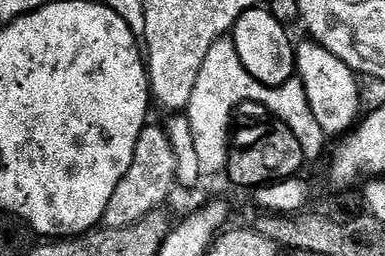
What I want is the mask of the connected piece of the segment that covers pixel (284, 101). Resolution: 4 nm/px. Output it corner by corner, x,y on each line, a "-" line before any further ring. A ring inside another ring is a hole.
224,38
213,42
209,54
205,54
205,62
201,62
201,74
197,74
197,82
193,86
193,98
189,98
185,115
189,126
193,130
193,143
197,150
197,159
204,177
210,178
224,171
227,167
227,154
233,135
231,128
231,115
238,104
264,104
270,115
275,116
293,134
297,134
297,142
301,142
304,161
311,162
324,152
329,144
327,133
321,130
317,118
313,118
309,101
298,78
287,80
281,86
270,88
245,70
241,58
237,54
234,39
-
327,144
327,145
326,145

